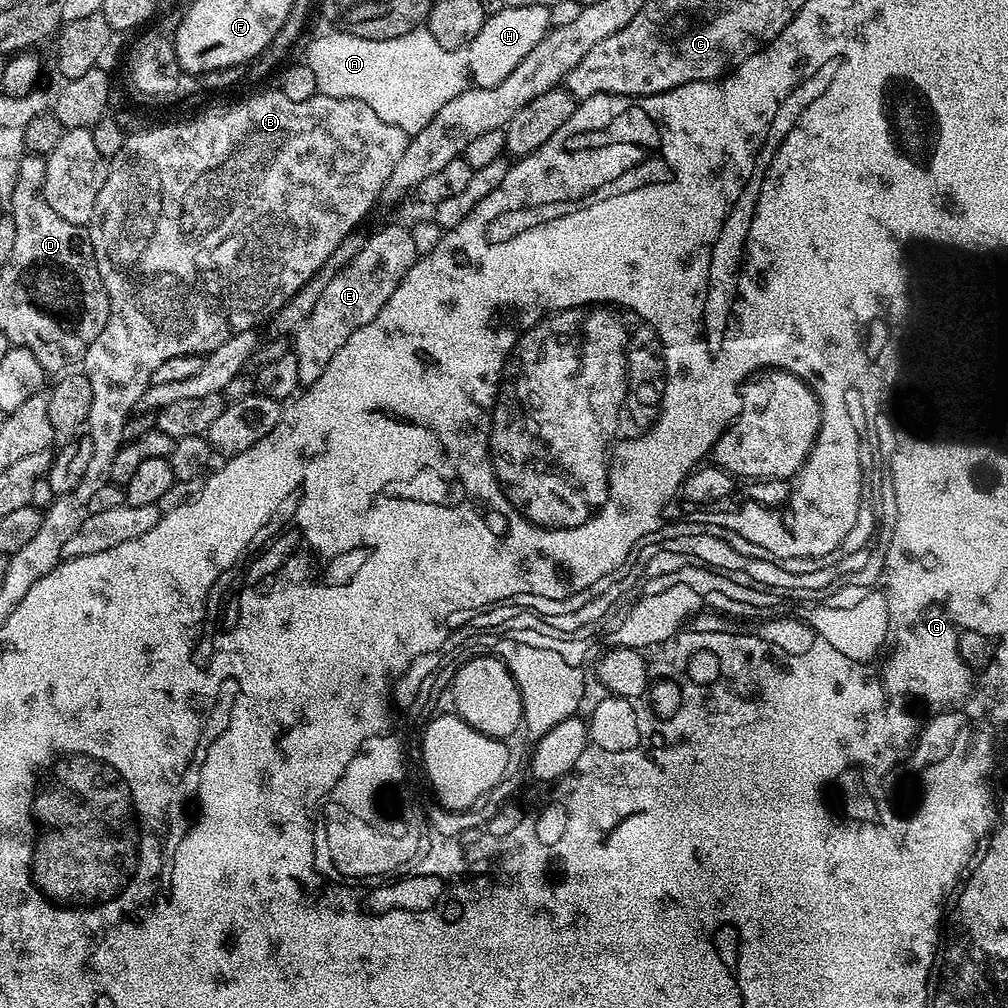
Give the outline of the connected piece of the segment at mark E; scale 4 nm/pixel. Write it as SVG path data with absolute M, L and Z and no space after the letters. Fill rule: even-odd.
M392 224L381 232L376 232L365 239L362 250L322 290L314 310L296 327L294 333L294 351L298 358L298 378L301 385L307 386L322 378L322 370L330 366L330 358L346 346L350 334L366 326L376 317L378 310L386 306L390 294L402 282L402 278L411 270L418 259L414 238L407 227L399 228Z

